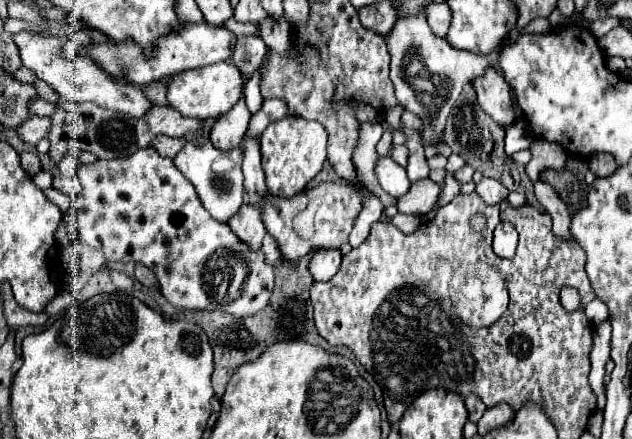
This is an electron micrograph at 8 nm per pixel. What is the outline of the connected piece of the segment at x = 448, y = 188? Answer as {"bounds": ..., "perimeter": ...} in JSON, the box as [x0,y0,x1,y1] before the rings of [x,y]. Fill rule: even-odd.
{"bounds":[431,175,459,213],"perimeter":[[[453,175],[445,177],[445,183],[441,185],[441,191],[439,191],[439,199],[437,199],[437,203],[435,203],[431,213],[437,213],[439,209],[443,209],[457,193],[459,193],[459,183],[453,179]]]}

